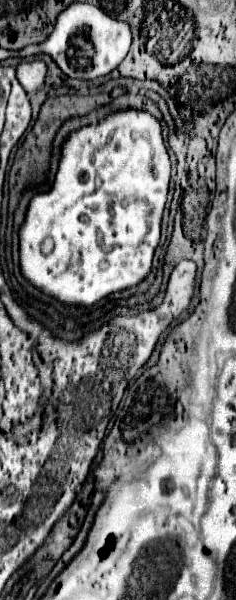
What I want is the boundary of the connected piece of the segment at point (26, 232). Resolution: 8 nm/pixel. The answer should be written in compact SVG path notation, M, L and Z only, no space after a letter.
M138 110L114 112L104 122L98 122L98 124L92 124L92 126L86 126L86 128L74 132L72 136L68 136L68 140L62 146L62 158L60 158L60 166L58 166L52 188L44 194L36 194L30 200L26 220L20 228L20 266L22 266L22 274L34 286L38 286L42 292L52 294L54 298L58 298L66 304L76 304L76 306L88 306L88 304L94 304L100 298L108 296L110 292L136 286L138 282L142 282L142 278L152 268L154 250L160 242L160 220L162 220L162 212L164 212L164 206L166 206L168 182L170 182L170 156L168 156L168 148L162 140L162 124L160 124L158 118L152 118L148 112L138 112Z

